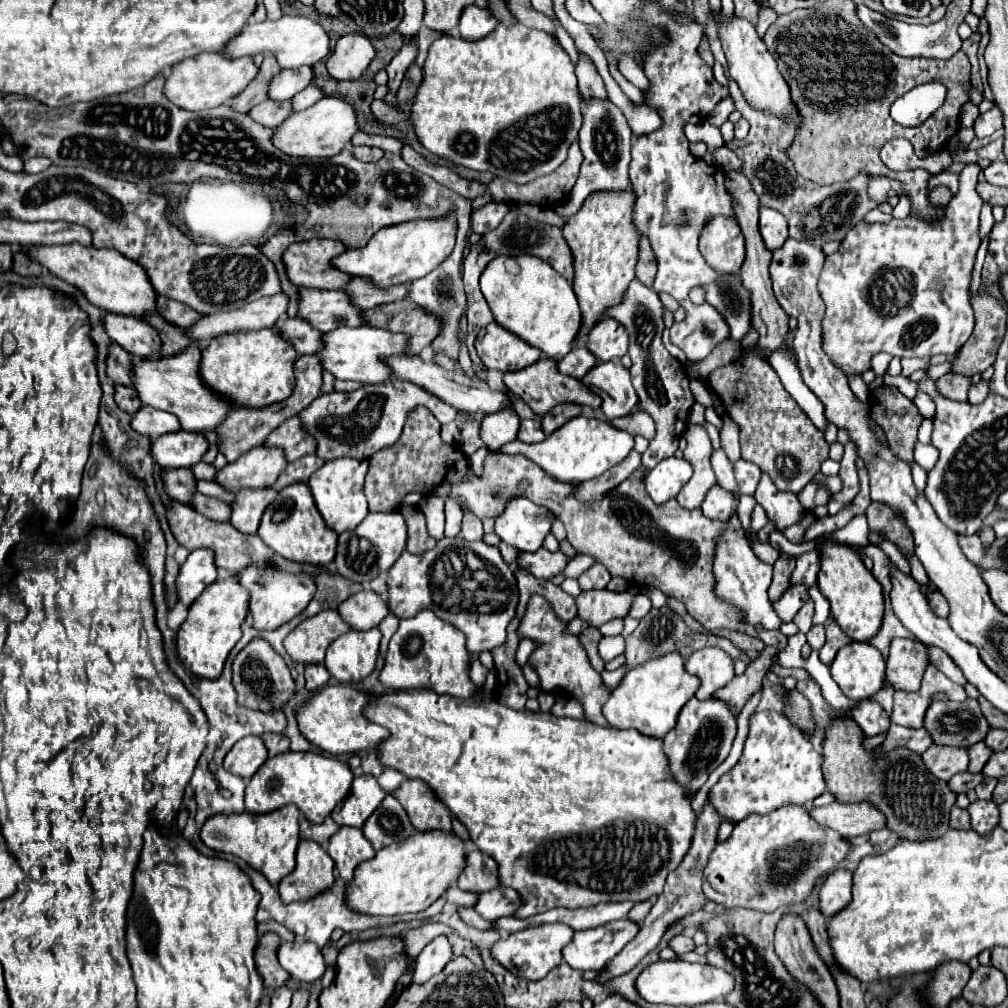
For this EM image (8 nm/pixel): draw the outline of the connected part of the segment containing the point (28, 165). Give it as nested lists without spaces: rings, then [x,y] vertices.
[[[30,158],[24,162],[24,172],[28,174],[38,174],[42,170],[46,170],[50,166],[50,160],[48,158]]]

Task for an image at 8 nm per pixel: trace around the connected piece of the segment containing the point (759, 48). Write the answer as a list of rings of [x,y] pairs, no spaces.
[[[710,10],[708,14],[716,22],[718,38],[722,42],[722,48],[724,48],[728,64],[730,64],[730,76],[738,82],[738,86],[744,92],[746,100],[754,108],[758,108],[758,110],[772,110],[774,114],[780,114],[780,118],[792,120],[798,126],[800,120],[802,120],[802,116],[800,116],[798,108],[792,104],[788,84],[782,78],[782,74],[778,72],[772,54],[766,50],[766,44],[756,34],[756,28],[746,18],[740,18],[740,16],[732,16],[730,20],[726,20],[720,10],[718,12]]]

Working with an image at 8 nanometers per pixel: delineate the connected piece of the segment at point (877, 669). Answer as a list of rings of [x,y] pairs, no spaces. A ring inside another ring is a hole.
[[[850,642],[840,648],[830,674],[840,690],[852,700],[872,698],[884,682],[886,662],[878,648],[868,642]]]

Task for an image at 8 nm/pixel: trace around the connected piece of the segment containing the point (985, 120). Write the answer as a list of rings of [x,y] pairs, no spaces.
[[[994,106],[992,110],[980,114],[978,120],[974,122],[974,132],[976,132],[978,138],[990,136],[990,134],[994,134],[1000,128],[1002,128],[1002,110],[998,106]]]

